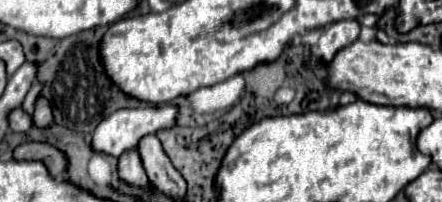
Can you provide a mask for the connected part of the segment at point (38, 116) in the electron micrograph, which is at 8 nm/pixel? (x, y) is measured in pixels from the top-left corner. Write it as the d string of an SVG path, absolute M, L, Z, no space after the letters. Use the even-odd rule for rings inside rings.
M37 98L37 106L35 106L35 126L49 126L51 122L53 122L53 116L51 116L49 102L45 98Z

